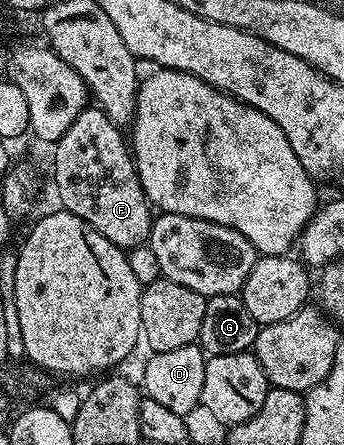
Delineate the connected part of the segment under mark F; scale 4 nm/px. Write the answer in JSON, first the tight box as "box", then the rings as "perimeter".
{"box":[52,106,154,250],"perimeter":[[[86,106],[81,110],[71,126],[66,130],[66,134],[62,134],[60,140],[55,141],[54,148],[56,153],[52,156],[52,180],[56,183],[56,196],[60,199],[59,207],[65,212],[74,214],[78,218],[82,218],[90,226],[94,226],[94,230],[98,230],[98,234],[102,234],[110,242],[114,242],[118,247],[125,250],[136,248],[138,245],[145,243],[148,235],[152,232],[152,221],[154,219],[154,208],[150,203],[148,196],[144,193],[144,187],[140,181],[140,176],[136,173],[136,162],[132,159],[129,141],[124,136],[121,129],[114,123],[110,122],[110,118],[98,106]]]}

